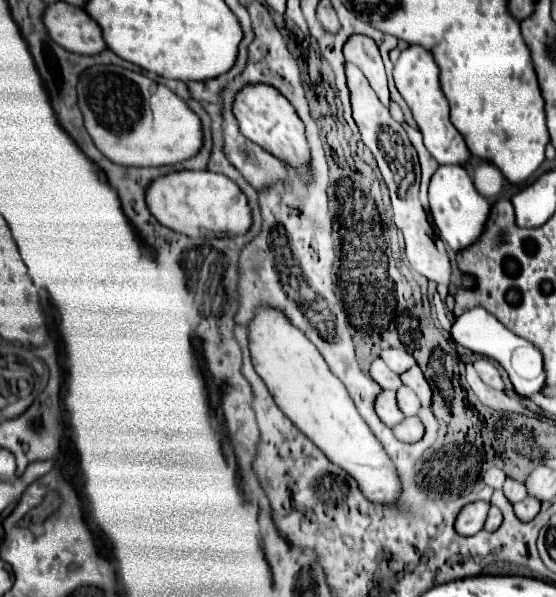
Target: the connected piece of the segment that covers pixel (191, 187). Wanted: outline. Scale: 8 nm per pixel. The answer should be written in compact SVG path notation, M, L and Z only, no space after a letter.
M209 170L203 172L173 172L157 178L147 190L147 206L151 214L167 228L185 236L223 238L245 234L251 224L251 208L245 192L227 176Z

